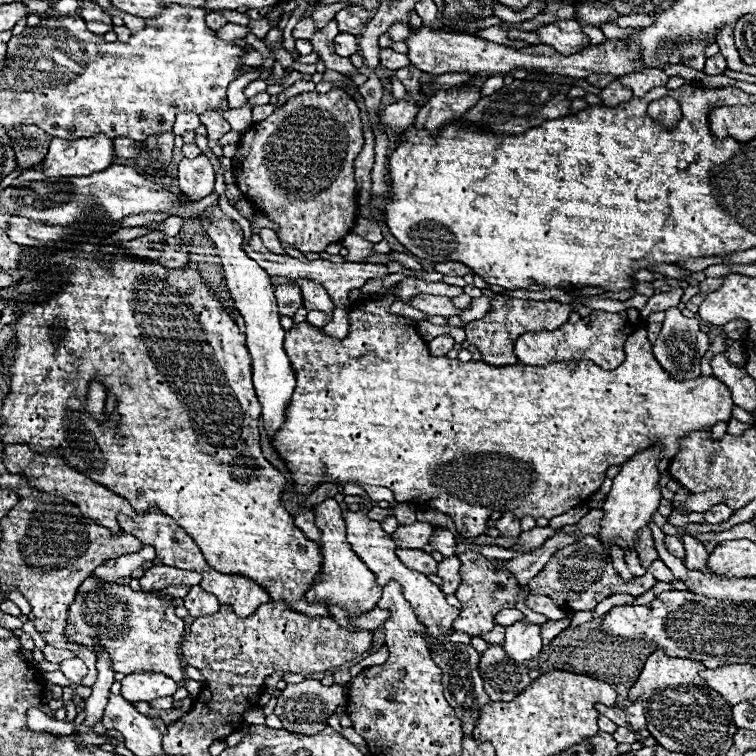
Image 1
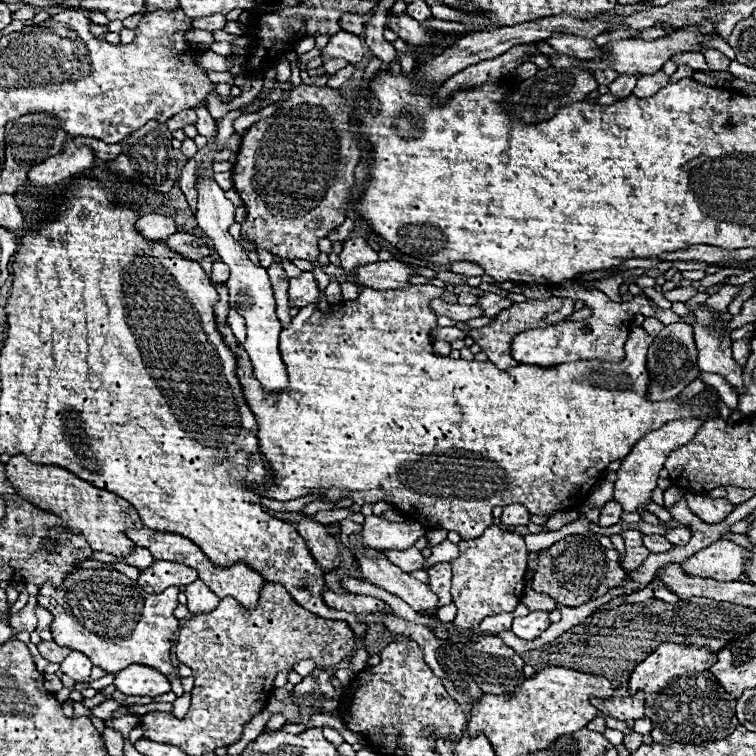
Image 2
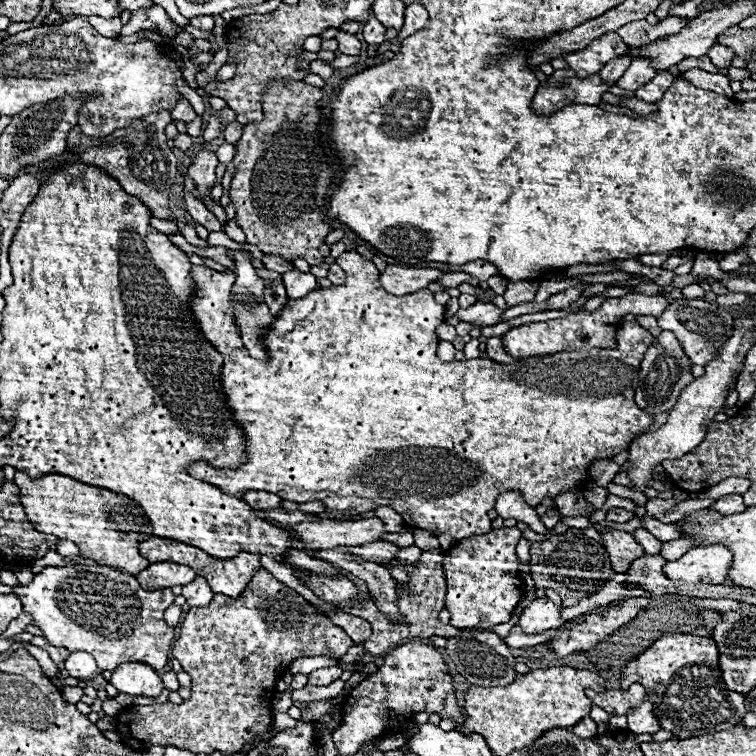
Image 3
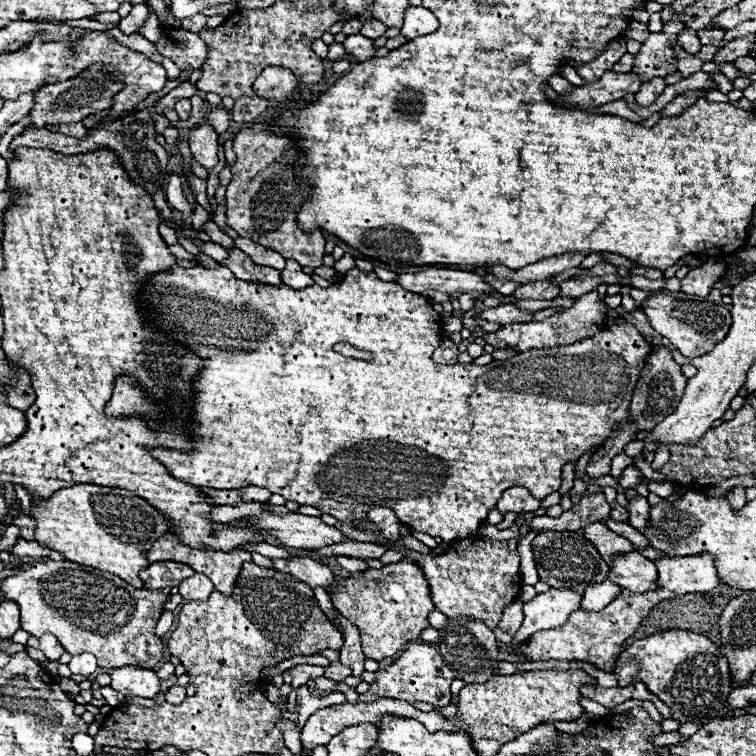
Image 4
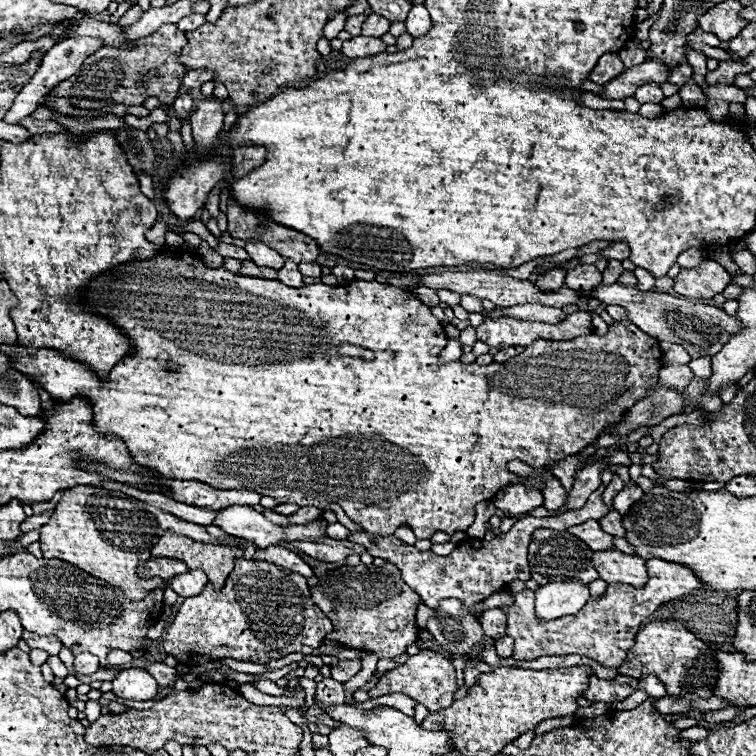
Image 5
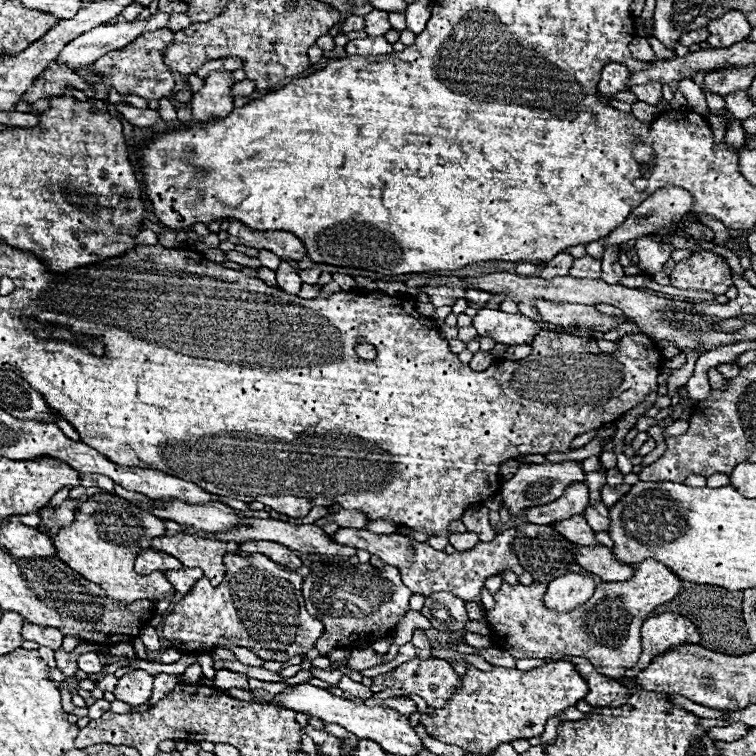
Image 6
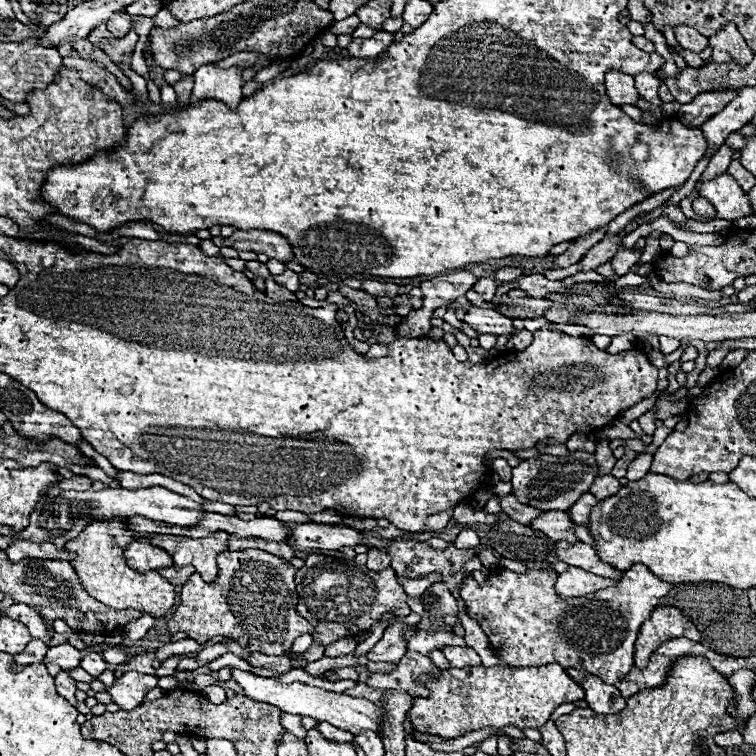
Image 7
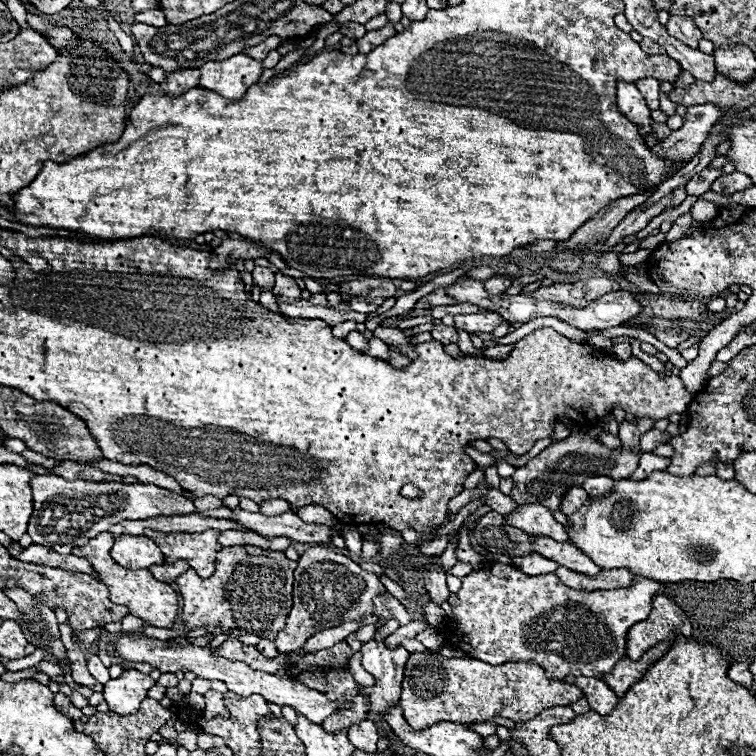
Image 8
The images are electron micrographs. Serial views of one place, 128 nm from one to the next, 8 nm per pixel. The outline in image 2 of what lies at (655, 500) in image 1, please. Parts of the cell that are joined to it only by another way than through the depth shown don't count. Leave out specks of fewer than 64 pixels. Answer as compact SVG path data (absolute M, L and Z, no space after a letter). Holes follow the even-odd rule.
M680 418L680 420L672 420L668 424L664 424L662 428L646 434L642 440L638 440L638 444L634 444L634 448L628 452L628 456L622 460L622 466L618 470L618 480L616 480L616 488L614 488L614 500L622 504L624 512L636 512L642 504L646 504L650 500L652 490L656 488L656 480L658 480L658 472L662 470L666 458L670 452L674 452L674 448L682 448L688 442L692 442L698 432L698 428L702 426L704 420L698 418Z

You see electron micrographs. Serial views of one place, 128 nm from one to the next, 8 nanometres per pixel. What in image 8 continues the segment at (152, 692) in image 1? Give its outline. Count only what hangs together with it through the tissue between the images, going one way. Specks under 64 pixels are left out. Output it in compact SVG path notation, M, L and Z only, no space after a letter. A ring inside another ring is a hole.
M124 670L118 678L110 680L104 686L102 694L112 712L126 716L138 710L140 702L146 698L148 690L154 684L156 682L148 674L142 674L138 670Z

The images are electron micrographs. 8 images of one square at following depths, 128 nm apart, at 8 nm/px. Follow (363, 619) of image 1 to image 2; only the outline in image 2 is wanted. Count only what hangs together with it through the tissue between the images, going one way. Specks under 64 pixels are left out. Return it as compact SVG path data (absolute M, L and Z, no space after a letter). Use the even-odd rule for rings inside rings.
M322 592L322 598L326 600L326 604L334 610L346 610L346 612L354 612L354 614L372 614L372 612L380 612L386 608L386 604L378 598L366 596L366 594L338 594L338 592Z

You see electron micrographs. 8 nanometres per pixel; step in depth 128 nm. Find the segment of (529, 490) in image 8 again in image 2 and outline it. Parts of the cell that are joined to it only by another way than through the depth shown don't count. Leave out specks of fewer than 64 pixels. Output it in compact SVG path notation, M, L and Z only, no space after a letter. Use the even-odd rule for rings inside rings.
M510 504L502 512L502 524L506 526L526 526L530 522L530 512L522 504Z

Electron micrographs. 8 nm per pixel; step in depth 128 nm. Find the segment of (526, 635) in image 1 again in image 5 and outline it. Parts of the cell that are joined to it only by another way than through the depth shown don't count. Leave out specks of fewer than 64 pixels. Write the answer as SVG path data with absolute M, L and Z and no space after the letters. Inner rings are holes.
M548 582L536 590L536 616L542 620L556 620L580 612L590 600L590 590L584 584ZM504 636L504 638L496 640L496 652L498 652L500 658L510 658L512 648L514 648L514 640L510 636Z

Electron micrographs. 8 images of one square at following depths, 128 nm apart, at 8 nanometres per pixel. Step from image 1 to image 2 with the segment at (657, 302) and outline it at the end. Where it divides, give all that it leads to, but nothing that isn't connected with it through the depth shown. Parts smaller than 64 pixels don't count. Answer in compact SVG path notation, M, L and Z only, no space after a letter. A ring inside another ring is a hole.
M688 286L688 288L674 288L672 292L666 294L666 298L670 302L688 302L692 296L696 296L696 288Z

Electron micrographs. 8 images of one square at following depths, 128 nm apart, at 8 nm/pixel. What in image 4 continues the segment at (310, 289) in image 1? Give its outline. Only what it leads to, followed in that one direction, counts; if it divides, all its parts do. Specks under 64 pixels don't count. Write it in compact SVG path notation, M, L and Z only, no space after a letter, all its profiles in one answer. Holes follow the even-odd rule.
M286 260L286 268L282 270L282 284L296 288L296 290L302 290L314 282L308 274L302 272L302 266L296 260Z

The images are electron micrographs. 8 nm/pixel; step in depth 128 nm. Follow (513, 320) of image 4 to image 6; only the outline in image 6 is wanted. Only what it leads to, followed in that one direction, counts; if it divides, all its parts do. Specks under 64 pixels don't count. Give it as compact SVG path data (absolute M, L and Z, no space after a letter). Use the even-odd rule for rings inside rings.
M536 300L536 308L544 322L564 328L590 328L596 332L610 332L624 322L632 322L626 316L606 316L594 306L584 304L550 304L546 300Z

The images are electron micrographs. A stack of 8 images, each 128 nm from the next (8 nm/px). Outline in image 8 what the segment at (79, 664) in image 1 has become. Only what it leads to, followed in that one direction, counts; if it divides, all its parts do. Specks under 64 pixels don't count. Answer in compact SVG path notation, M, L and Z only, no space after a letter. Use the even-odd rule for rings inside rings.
M94 654L88 658L88 670L90 674L100 682L100 684L106 684L110 680L110 674L108 674L108 668L100 662L100 658Z

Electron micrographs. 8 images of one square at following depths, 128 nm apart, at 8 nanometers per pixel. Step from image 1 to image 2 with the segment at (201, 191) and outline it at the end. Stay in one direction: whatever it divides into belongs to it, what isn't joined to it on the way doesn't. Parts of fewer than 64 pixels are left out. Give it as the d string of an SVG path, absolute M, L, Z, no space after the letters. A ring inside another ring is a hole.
M190 160L190 162L184 166L184 170L182 170L180 188L182 188L182 192L184 192L186 198L188 198L188 204L190 204L192 214L194 214L194 210L196 210L196 188L194 188L196 178L198 178L198 164L196 164L194 160Z

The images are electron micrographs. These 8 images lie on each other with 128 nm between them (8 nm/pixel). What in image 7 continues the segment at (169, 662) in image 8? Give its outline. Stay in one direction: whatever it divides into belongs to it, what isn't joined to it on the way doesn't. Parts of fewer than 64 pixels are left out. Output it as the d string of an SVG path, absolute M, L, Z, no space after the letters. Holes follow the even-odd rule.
M232 668L232 680L246 692L248 698L274 704L274 706L278 706L282 712L298 714L298 716L310 716L310 718L314 718L316 722L330 722L330 724L334 724L336 728L344 728L344 730L354 732L354 734L358 734L358 732L364 730L364 728L366 728L366 730L376 730L376 732L380 732L378 722L380 722L382 710L380 710L376 704L372 704L370 700L352 698L352 696L336 694L336 692L328 692L328 690L314 688L314 686L300 684L300 682L280 684L280 682L276 682L276 680L272 680L272 678L256 676L256 674L252 674L252 672L244 672L244 670L238 670L238 668Z

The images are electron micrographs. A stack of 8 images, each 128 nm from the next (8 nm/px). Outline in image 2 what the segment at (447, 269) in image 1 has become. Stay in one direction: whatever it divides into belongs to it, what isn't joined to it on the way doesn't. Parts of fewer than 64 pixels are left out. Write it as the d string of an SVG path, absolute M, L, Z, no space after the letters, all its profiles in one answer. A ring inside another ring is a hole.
M454 262L450 264L450 272L454 274L462 274L462 276L484 276L482 268L478 268L478 264L466 264L466 262Z

